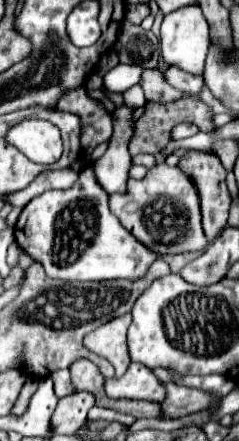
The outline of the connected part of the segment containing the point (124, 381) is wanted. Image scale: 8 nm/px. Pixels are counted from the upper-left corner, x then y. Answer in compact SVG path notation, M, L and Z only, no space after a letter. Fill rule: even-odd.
M131 364L129 370L117 380L105 382L109 398L137 398L137 400L163 400L163 382L145 364Z

